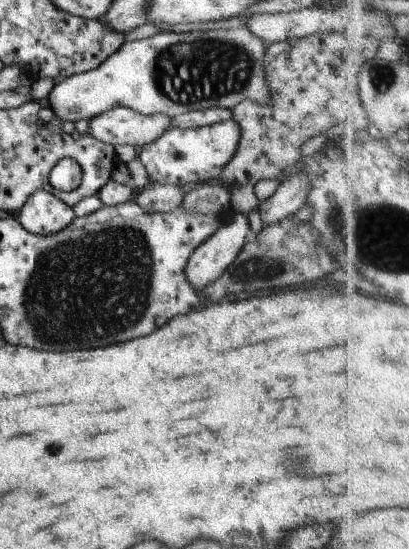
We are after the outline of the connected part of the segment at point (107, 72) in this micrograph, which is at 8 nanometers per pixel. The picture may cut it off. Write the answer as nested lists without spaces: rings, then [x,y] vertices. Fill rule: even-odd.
[[[245,26],[183,33],[156,33],[139,41],[123,43],[92,70],[54,82],[46,97],[48,108],[52,110],[59,122],[69,120],[74,123],[77,120],[89,121],[117,106],[129,108],[143,115],[162,113],[173,117],[188,111],[201,111],[212,107],[231,110],[235,104],[244,99],[268,104],[271,103],[271,97],[263,79],[265,46]]]

